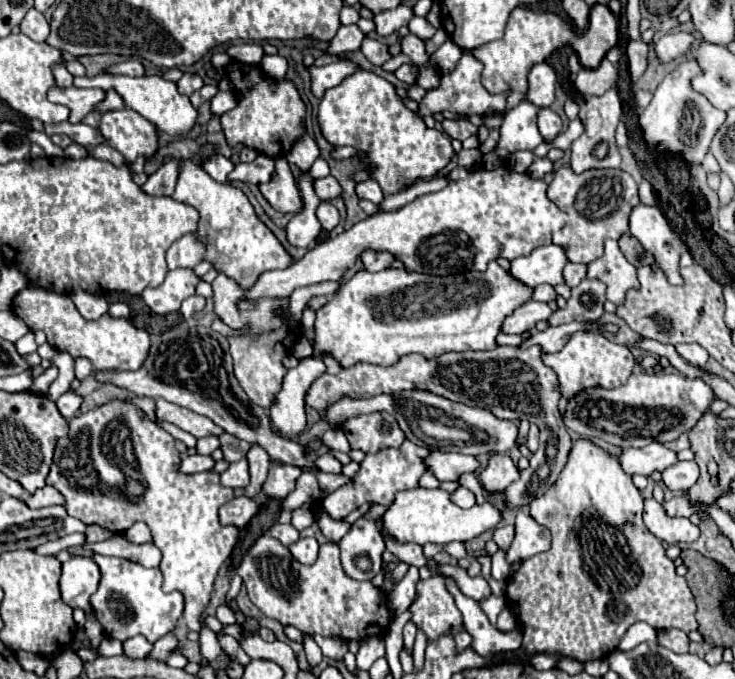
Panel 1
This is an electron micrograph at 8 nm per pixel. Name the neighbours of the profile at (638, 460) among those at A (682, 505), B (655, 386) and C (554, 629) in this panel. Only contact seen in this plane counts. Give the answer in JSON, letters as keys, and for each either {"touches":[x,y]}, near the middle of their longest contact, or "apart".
{"A":"apart","B":{"touches":[644,446]},"C":{"touches":[622,467]}}

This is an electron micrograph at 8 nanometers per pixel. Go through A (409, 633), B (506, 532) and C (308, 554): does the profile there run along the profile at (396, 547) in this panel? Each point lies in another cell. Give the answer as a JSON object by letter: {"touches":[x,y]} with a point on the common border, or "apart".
{"A":"apart","B":"apart","C":"apart"}

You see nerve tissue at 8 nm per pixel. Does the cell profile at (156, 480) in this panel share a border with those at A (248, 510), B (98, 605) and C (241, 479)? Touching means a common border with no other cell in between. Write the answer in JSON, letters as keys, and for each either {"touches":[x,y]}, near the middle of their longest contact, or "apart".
{"A":{"touches":[219,520]},"B":{"touches":[172,591]},"C":{"touches":[223,484]}}

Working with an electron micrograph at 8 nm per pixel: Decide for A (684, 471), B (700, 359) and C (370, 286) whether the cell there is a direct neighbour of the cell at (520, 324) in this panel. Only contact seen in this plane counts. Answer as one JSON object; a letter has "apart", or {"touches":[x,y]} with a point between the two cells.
{"A":"apart","B":"apart","C":{"touches":[512,313]}}

